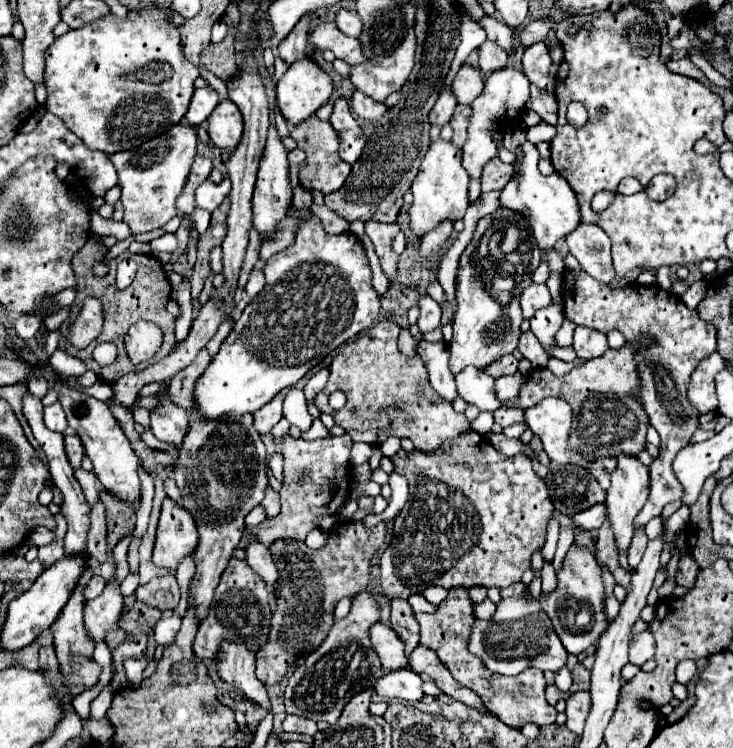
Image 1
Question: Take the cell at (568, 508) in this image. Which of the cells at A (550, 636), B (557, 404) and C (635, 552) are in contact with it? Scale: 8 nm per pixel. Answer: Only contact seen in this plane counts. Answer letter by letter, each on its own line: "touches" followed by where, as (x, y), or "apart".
A: apart
B: touches (572, 463)
C: apart

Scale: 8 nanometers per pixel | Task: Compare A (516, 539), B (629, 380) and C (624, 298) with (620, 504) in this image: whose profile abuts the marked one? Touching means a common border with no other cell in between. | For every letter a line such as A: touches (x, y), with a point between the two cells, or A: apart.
A: apart
B: touches (627, 455)
C: touches (647, 497)

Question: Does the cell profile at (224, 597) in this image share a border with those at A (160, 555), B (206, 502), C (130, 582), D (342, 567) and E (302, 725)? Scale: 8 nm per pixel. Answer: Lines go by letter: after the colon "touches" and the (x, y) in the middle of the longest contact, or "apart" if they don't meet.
A: apart
B: touches (215, 590)
C: apart
D: touches (270, 622)
E: apart

